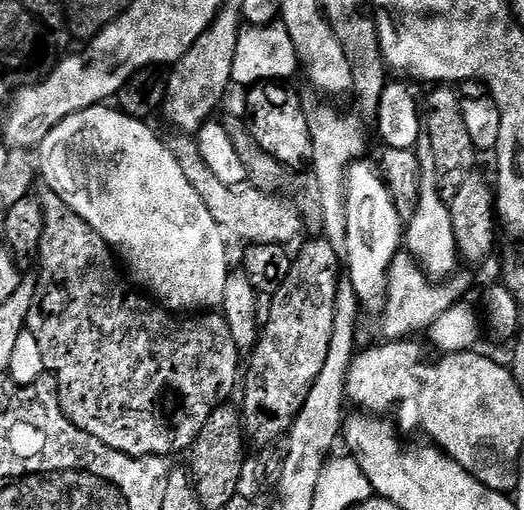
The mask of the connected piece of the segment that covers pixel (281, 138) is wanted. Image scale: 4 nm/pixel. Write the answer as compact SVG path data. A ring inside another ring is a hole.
M264 82L254 85L247 96L247 112L249 127L253 138L265 150L265 154L273 154L277 162L281 162L287 168L303 170L311 163L313 154L314 135L311 130L311 120L299 101L295 92L287 89L283 82ZM251 115L251 116L250 116Z

